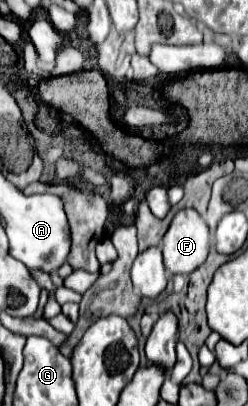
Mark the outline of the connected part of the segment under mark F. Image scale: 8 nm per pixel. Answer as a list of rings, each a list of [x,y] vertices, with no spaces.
[[[181,209],[161,241],[165,269],[171,275],[195,271],[209,255],[209,237],[209,227],[201,213]]]

